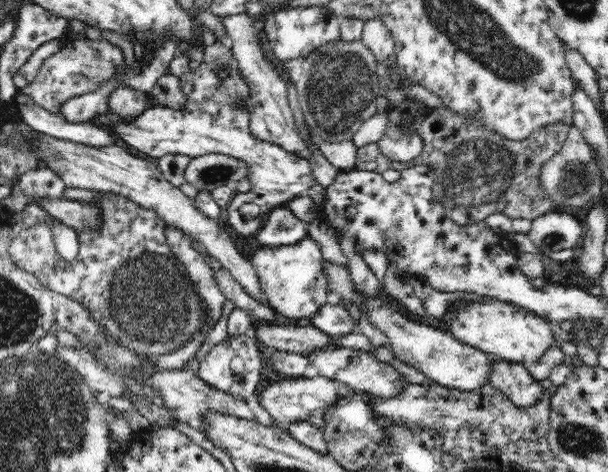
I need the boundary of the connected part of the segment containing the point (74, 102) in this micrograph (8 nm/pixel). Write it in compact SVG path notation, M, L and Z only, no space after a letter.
M111 78L98 90L65 101L61 105L61 109L55 114L63 116L65 122L69 123L86 122L93 117L97 117L97 115L103 115L109 109L107 99L109 99L109 93L113 91L115 85L117 85L117 80Z

